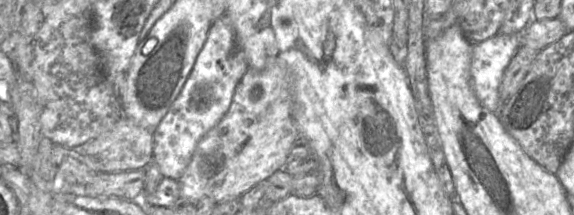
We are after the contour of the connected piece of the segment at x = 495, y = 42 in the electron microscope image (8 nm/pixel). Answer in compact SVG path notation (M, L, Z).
M498 33L485 41L471 42L471 87L479 103L490 112L497 113L501 108L502 103L499 97L499 85L501 83L506 67L517 53L521 43L522 33Z

